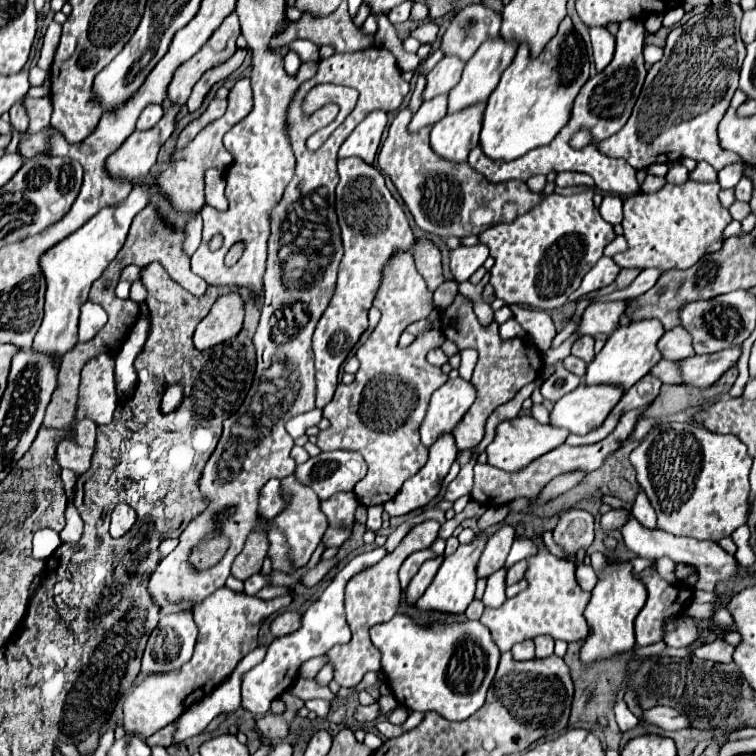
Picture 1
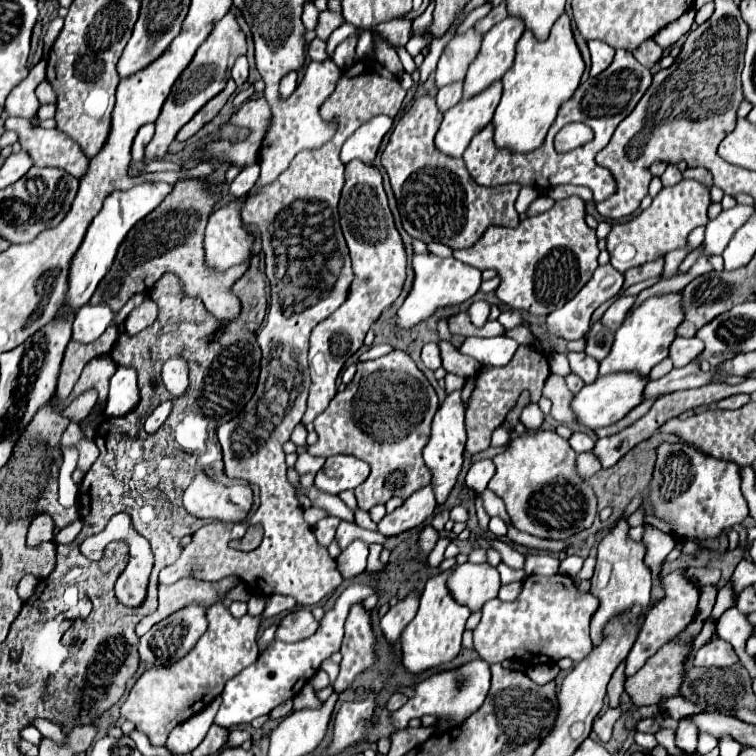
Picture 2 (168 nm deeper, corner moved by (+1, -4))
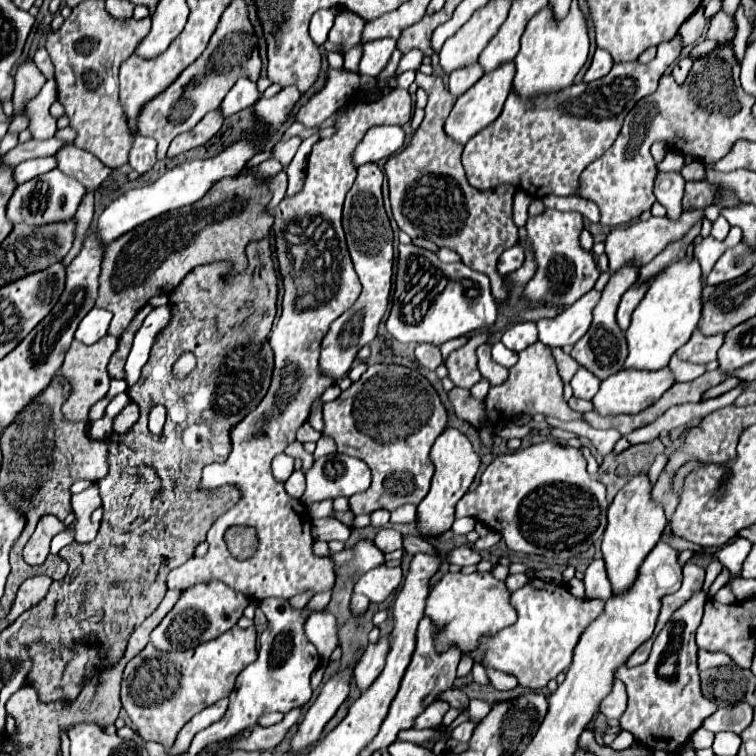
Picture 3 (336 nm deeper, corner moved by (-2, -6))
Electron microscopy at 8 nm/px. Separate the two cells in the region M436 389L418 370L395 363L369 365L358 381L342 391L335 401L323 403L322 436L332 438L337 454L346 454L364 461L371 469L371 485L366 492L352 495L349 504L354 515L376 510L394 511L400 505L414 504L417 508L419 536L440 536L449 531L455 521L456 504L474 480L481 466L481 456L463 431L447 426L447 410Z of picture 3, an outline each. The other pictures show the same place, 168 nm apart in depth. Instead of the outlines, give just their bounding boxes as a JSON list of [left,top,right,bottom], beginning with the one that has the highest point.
[[320,363,447,516],[417,426,481,536]]

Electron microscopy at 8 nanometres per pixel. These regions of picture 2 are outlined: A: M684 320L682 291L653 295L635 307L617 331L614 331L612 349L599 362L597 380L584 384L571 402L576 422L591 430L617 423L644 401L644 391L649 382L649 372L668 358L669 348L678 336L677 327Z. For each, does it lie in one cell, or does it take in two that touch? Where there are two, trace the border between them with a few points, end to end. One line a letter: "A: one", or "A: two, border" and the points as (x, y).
A: two, border (598, 376), (617, 371), (636, 371), (648, 376)

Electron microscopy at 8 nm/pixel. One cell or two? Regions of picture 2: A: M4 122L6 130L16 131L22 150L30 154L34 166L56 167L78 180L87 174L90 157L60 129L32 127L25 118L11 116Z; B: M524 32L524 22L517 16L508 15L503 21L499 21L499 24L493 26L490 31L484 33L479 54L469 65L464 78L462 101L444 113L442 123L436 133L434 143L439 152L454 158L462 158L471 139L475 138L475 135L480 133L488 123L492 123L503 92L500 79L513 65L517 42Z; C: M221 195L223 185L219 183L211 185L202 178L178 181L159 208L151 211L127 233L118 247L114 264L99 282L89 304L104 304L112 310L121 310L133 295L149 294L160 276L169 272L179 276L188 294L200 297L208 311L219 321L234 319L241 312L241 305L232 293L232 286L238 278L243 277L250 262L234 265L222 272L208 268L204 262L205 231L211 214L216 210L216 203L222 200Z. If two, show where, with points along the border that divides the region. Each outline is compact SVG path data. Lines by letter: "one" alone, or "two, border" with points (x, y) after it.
A: one
B: two, border (499, 80), (494, 80), (482, 91), (476, 92), (471, 97), (462, 100)
C: one

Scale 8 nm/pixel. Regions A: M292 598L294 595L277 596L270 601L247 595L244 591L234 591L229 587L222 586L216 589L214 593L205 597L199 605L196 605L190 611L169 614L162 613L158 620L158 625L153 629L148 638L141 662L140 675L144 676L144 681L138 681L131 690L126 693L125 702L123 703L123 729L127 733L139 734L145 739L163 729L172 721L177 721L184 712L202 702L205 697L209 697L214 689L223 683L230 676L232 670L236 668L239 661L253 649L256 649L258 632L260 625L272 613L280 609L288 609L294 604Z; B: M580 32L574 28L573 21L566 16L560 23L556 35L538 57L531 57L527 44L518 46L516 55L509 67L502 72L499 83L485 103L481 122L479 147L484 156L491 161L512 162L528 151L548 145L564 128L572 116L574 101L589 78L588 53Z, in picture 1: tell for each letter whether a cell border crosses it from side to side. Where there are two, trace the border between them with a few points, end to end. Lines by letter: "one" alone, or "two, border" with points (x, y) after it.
A: two, border (191, 610), (197, 634), (189, 659), (177, 669), (143, 675)
B: one

